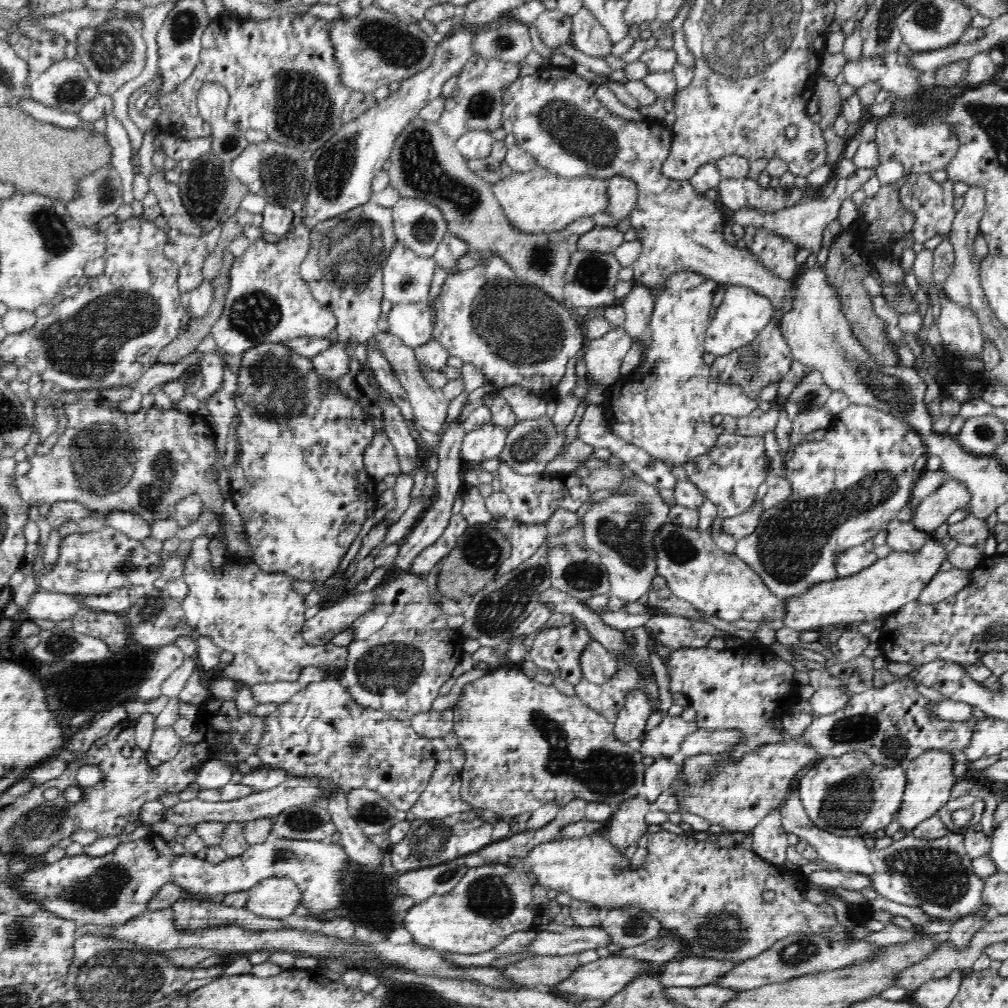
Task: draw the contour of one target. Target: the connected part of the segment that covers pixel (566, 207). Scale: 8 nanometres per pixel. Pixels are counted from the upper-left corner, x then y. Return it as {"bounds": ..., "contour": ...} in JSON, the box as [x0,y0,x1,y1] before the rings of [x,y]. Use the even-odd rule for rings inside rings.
{"bounds":[491,166,608,235],"contour":[[[540,166],[528,172],[512,172],[510,176],[491,185],[491,189],[511,226],[533,235],[563,231],[573,220],[593,217],[598,212],[605,212],[608,206],[606,180],[589,176],[562,178]]]}

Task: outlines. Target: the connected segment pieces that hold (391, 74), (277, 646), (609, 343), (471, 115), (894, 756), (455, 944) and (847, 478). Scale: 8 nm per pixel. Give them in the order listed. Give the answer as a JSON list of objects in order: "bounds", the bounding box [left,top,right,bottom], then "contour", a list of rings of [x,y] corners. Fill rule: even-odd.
[{"bounds":[330,4,437,96],"contour":[[[374,4],[362,9],[358,17],[342,16],[330,30],[342,83],[367,96],[380,86],[389,86],[392,82],[402,82],[418,75],[429,66],[437,50],[437,44],[417,24],[408,25]]]},{"bounds":[180,537,348,686],"contour":[[[199,537],[193,541],[182,576],[189,588],[188,596],[180,604],[186,613],[186,621],[195,634],[200,637],[209,636],[216,646],[234,654],[226,678],[252,686],[278,681],[298,681],[300,671],[307,666],[343,670],[348,656],[347,647],[339,647],[332,642],[314,646],[303,639],[301,630],[307,608],[304,605],[304,596],[292,591],[292,582],[295,581],[293,578],[281,572],[264,572],[255,562],[246,563],[244,558],[234,554],[230,554],[225,563],[214,564],[208,551],[210,541],[210,537]]]},{"bounds":[583,327,632,386],"contour":[[[612,327],[604,336],[591,340],[583,354],[587,377],[606,386],[621,378],[620,367],[632,346],[632,337],[623,327]]]},{"bounds":[438,55,520,142],"contour":[[[480,55],[474,56],[457,76],[454,92],[445,98],[444,110],[438,121],[442,131],[457,142],[466,132],[476,130],[491,132],[503,128],[504,88],[510,86],[518,77],[520,68],[516,63],[482,59]]]},{"bounds":[802,675,973,768],"contour":[[[902,675],[898,681],[892,682],[880,688],[872,687],[860,694],[850,694],[849,700],[840,710],[828,715],[816,715],[802,735],[802,740],[812,745],[814,751],[822,758],[840,757],[844,754],[860,751],[870,757],[872,764],[881,764],[894,768],[898,764],[905,766],[908,762],[919,758],[927,751],[948,751],[964,753],[968,748],[973,724],[971,722],[946,722],[940,720],[937,715],[932,721],[925,711],[925,705],[929,702],[918,692],[918,682],[909,675]]]},{"bounds":[402,863,541,955],"contour":[[[500,863],[470,867],[450,892],[443,895],[432,895],[424,902],[414,904],[402,919],[403,926],[412,934],[415,943],[423,947],[429,947],[446,954],[476,955],[486,953],[497,948],[508,936],[533,929],[534,917],[540,913],[541,908],[533,903],[532,887],[533,884],[524,873]]]},{"bounds":[734,403,927,601],"contour":[[[850,403],[850,405],[835,417],[834,422],[830,424],[822,440],[814,440],[812,442],[802,440],[794,446],[794,452],[792,452],[793,458],[786,464],[788,469],[786,479],[792,486],[791,496],[788,500],[772,506],[759,516],[760,520],[756,531],[737,542],[734,552],[735,555],[748,564],[754,572],[757,572],[758,576],[763,580],[763,583],[778,599],[782,599],[783,601],[792,598],[792,596],[802,594],[804,591],[807,591],[810,585],[836,580],[839,577],[835,571],[837,555],[840,554],[840,552],[844,552],[844,550],[850,550],[850,548],[860,546],[860,544],[864,544],[864,542],[868,542],[868,540],[874,538],[878,533],[885,530],[890,522],[898,519],[902,508],[904,508],[908,502],[910,503],[910,499],[913,496],[912,490],[916,482],[915,463],[924,453],[927,453],[927,446],[923,443],[920,435],[907,426],[903,420],[887,412],[882,412],[877,408],[866,406],[865,404]]]}]

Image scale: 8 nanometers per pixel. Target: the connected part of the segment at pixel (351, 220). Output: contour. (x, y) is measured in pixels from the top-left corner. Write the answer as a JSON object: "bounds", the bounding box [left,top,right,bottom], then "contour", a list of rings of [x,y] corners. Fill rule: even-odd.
{"bounds":[300,199,398,349],"contour":[[[373,199],[366,202],[364,206],[352,208],[352,210],[348,210],[348,212],[342,212],[340,216],[334,216],[334,218],[328,218],[328,220],[316,224],[314,228],[312,228],[312,231],[310,231],[309,239],[308,254],[300,266],[300,273],[302,279],[310,287],[314,298],[335,316],[337,323],[334,329],[337,332],[338,345],[345,349],[352,340],[355,340],[355,342],[367,342],[367,340],[377,332],[376,321],[380,316],[380,303],[383,300],[383,264],[386,262],[388,254],[390,254],[392,245],[395,245],[395,240],[398,239],[393,229],[393,211],[390,208],[382,208],[376,203],[376,200]]]}

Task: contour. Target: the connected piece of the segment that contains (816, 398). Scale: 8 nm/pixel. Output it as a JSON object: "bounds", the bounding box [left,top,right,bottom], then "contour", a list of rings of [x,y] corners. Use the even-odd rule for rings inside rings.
{"bounds":[778,370,833,413],"contour":[[[808,370],[806,373],[807,375],[801,377],[787,399],[778,399],[781,406],[794,404],[798,406],[800,413],[825,406],[833,390],[824,382],[819,372]]]}

